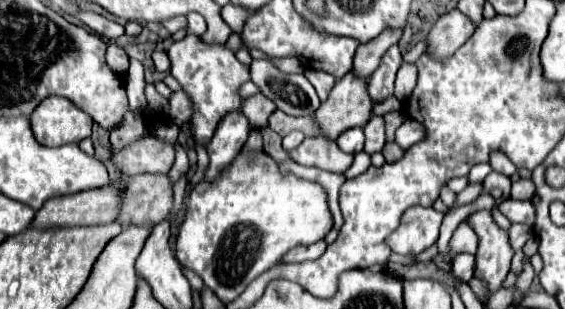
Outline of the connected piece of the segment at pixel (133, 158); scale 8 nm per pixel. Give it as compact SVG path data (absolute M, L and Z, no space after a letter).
M152 134L130 144L122 152L112 152L112 158L120 172L126 176L142 172L166 174L174 164L174 146L156 140Z

